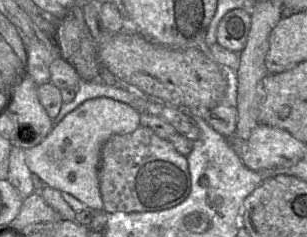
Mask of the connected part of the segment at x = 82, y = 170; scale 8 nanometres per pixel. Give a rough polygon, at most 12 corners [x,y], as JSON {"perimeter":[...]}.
{"perimeter":[[106,97],[68,113],[26,164],[49,187],[103,210],[102,147],[140,127]]}

